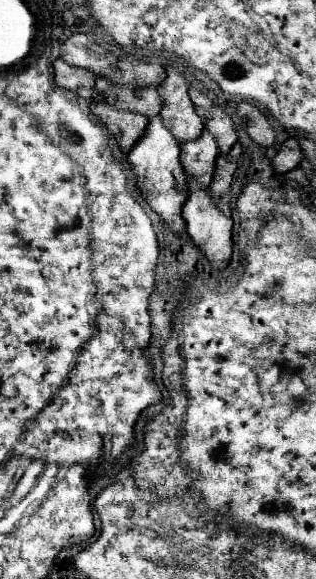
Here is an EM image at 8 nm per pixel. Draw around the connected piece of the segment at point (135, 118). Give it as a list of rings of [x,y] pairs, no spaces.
[[[93,101],[91,103],[93,115],[113,133],[123,153],[127,153],[139,135],[143,135],[143,127],[147,125],[147,117],[141,113],[131,113],[123,109],[115,109],[107,101]]]

